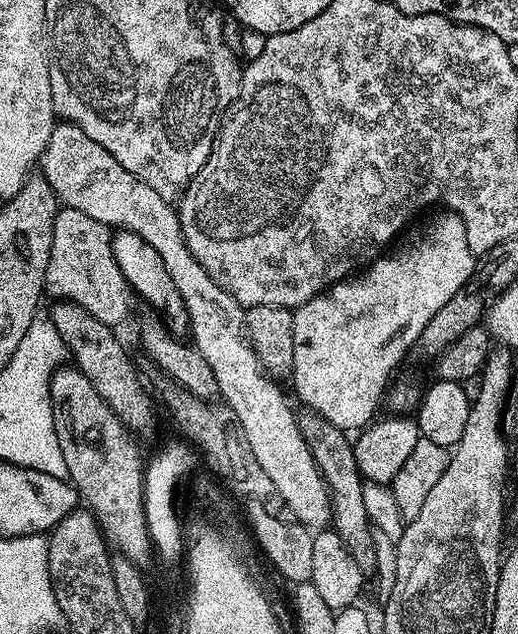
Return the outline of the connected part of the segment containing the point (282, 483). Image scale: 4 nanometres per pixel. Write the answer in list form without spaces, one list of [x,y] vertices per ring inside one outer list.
[[[56,122],[47,147],[43,150],[41,174],[47,178],[48,185],[63,207],[81,209],[81,213],[93,217],[93,221],[101,221],[108,229],[132,231],[137,237],[153,245],[157,253],[161,253],[161,261],[165,261],[165,269],[169,277],[173,277],[173,285],[177,285],[181,301],[185,301],[190,323],[189,337],[193,347],[201,353],[201,357],[205,357],[209,369],[213,369],[213,377],[217,377],[219,395],[226,406],[231,408],[231,414],[243,431],[249,449],[253,449],[253,457],[257,457],[261,469],[265,469],[269,481],[273,481],[273,485],[284,498],[286,510],[295,514],[292,516],[298,522],[308,529],[326,528],[332,522],[330,493],[313,461],[313,453],[309,453],[309,445],[305,445],[305,437],[301,437],[296,408],[293,409],[287,404],[287,399],[279,388],[282,386],[272,379],[261,365],[255,348],[247,337],[244,308],[240,307],[239,302],[220,283],[213,281],[213,277],[209,277],[206,269],[195,260],[193,253],[189,253],[183,240],[176,208],[165,197],[161,197],[157,189],[149,189],[145,181],[133,177],[133,173],[129,173],[125,165],[120,165],[113,153],[101,149],[101,145],[93,141],[93,137],[85,137],[85,133],[81,133],[76,123]]]

